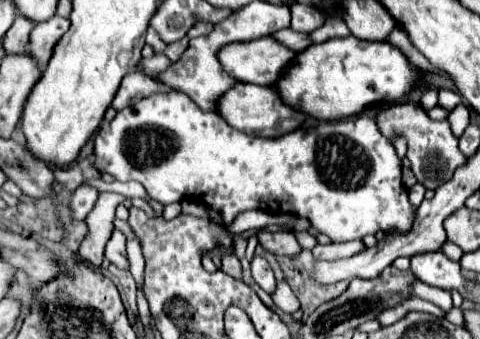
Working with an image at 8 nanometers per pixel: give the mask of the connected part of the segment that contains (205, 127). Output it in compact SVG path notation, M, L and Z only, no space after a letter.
M156 92L120 110L108 124L108 130L106 126L98 130L94 142L96 170L108 172L122 182L140 182L150 198L162 204L182 200L204 202L222 214L224 224L230 224L240 212L250 208L270 214L298 214L332 242L348 242L390 230L406 234L416 216L416 206L410 204L408 190L402 184L400 158L390 140L368 116L320 122L314 128L298 128L280 138L260 138L232 128L218 114L202 112L182 92Z

